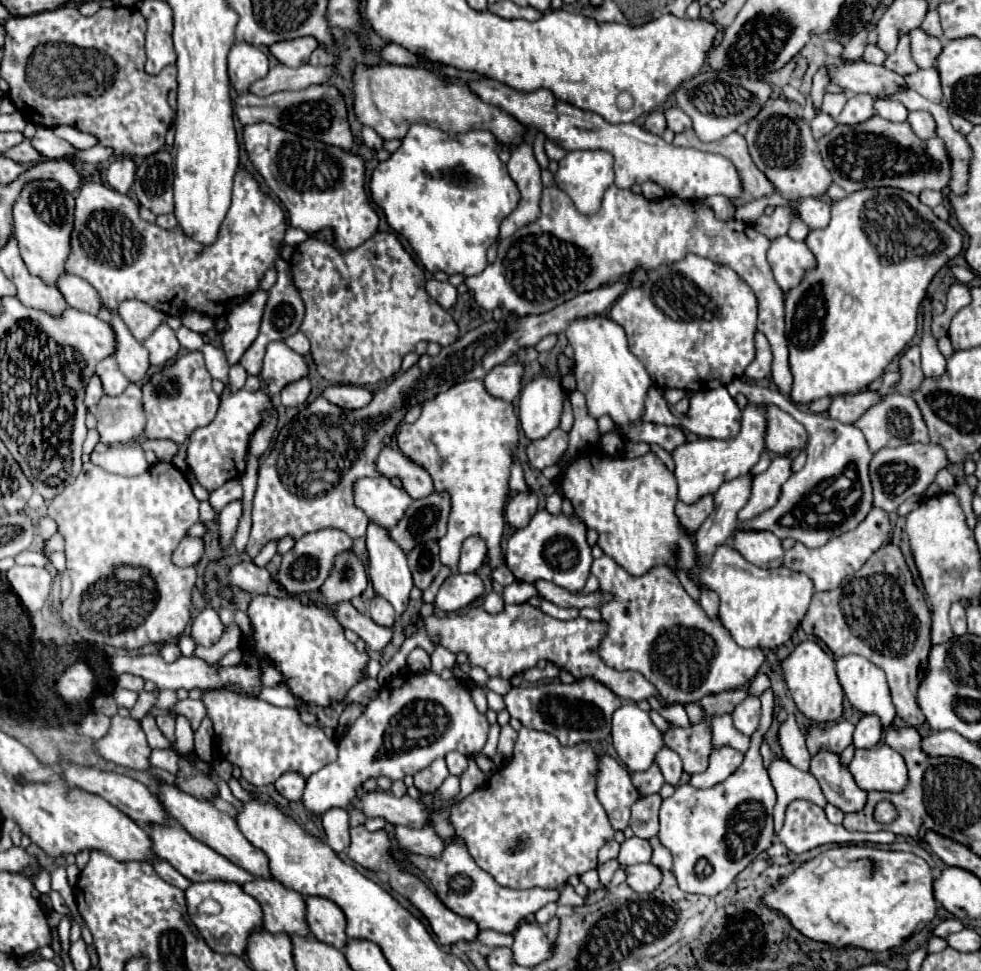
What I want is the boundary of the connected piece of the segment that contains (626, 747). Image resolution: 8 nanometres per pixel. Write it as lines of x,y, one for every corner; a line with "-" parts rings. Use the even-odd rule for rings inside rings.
625,703
613,713
613,747
629,771
647,771
663,749
663,735
635,703

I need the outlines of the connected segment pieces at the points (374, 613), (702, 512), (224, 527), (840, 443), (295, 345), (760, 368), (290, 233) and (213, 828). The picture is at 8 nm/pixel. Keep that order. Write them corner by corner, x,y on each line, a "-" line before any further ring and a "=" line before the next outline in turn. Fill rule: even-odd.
373,597
369,603
369,615
375,623
383,625
383,627
391,627
395,623
395,611
389,605
389,601
385,601
383,597
=
709,493
709,495
701,497
699,501
695,501
693,505
687,505
687,503
683,503
683,501
677,501
675,513
677,513
681,525
683,525
687,531
697,531
697,529
703,525
703,521
711,515
713,505
715,505
715,501
713,501
713,495
=
231,501
229,505
223,507
219,513
219,525
221,525
221,545
227,547
235,535
237,521
241,517
241,501
=
735,379
727,387
731,389
733,397
737,393
743,393
749,403
773,403
785,409
799,423
803,423
809,433
807,463
783,485
777,505
765,511
761,517
755,517
753,521
739,523
739,527
773,531
779,539
791,537
807,547
821,547
829,539
853,531
873,509
873,489
869,479
869,463
873,459
873,451
869,449
865,437
861,437
861,431
855,425
845,425
841,421
815,413
805,413
789,397
755,383
741,383
739,379
-
849,463
853,463
855,467
849,469
=
297,331
297,333
293,333
291,337
287,337
285,339
285,343
293,349
293,351
297,351
299,355
305,355
305,353
309,353
309,339
301,333
301,331
=
755,333
755,347
757,347
757,355
753,359
753,363
745,369
745,375
749,379
763,379
771,373
771,361
773,361
773,355
771,355
771,349
769,349
769,341
765,339
763,333
=
289,227
287,233
285,233
285,243
291,245
291,247
297,247
297,245
299,245
301,241
305,241
305,239
309,239
309,235
307,235
305,231
301,231
301,229
=
159,785
157,795
161,797
167,813
177,819
193,837
197,837
199,841
203,841
205,845
209,845
211,849
215,849
217,853
221,853
223,857
227,857
229,861
233,861
235,865
247,869
249,873
253,873
255,877
263,877
263,879
271,879
271,871
269,871
269,859
265,857
265,853
261,849
257,849
253,843
247,841
247,837
241,833
237,821
233,817
229,817
227,813
219,811
211,801
205,799
197,799
191,797
187,793
183,793
181,789
173,787
173,785

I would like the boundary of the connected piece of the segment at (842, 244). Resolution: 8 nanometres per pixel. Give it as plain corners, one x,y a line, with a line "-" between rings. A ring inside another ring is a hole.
893,187
855,191
833,203
831,221
827,227
809,231
805,243
817,259
817,267
807,269
801,283
789,289
785,297
785,335
789,343
789,365
793,373
791,399
795,403
809,403
825,395
859,393
869,383
879,379
885,367
915,337
919,309
927,297
927,287
935,273
963,251
963,235
949,223
939,221
933,209
923,205
913,193
909,193
907,203
905,193
907,191
-
929,221
939,229
947,247
935,255
921,257
923,253
933,253
937,245
937,241
929,241
931,235
927,237
927,233
933,229

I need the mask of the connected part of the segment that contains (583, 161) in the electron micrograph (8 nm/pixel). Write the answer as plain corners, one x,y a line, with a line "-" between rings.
569,151
561,161
559,169
553,173
555,185
565,191
571,201
575,203
577,211
583,215
593,215
601,209
603,193
613,183
613,167
611,167
611,155
605,151

